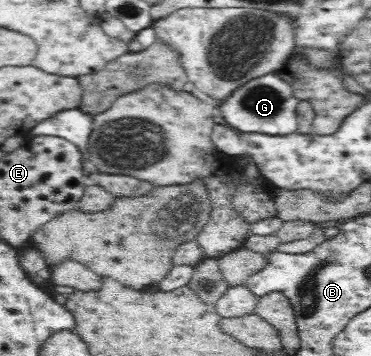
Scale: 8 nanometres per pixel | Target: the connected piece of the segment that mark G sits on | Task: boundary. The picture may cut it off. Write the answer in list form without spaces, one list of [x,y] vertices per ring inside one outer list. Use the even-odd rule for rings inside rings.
[[[277,70],[264,73],[262,76],[241,84],[234,92],[221,102],[222,118],[242,133],[259,133],[276,136],[289,136],[299,133],[299,104],[302,102],[295,96],[292,85],[280,76]]]

